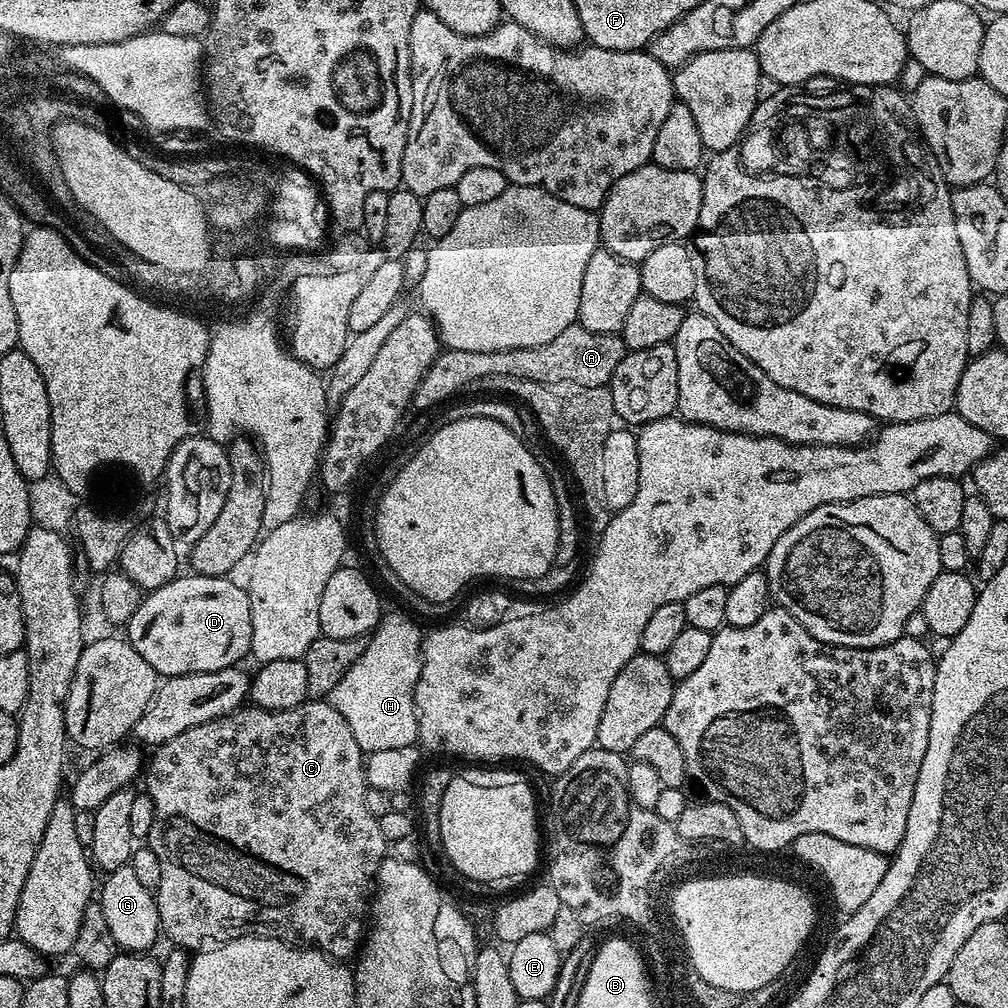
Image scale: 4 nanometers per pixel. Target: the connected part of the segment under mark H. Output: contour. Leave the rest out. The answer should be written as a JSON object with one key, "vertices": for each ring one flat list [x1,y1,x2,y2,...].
{"vertices":[[385,611,381,615,380,621,376,623,375,628,372,629,368,636,369,646,365,652,353,665,349,666,346,674,343,674,342,680,334,686,330,702,334,706,334,710,338,710,338,714,342,714,342,718,346,718,346,726,350,726,350,734,354,734,354,742,358,742,361,752,367,754,370,752,377,752,378,750,398,750,398,746,410,746,416,744,420,731,418,730,418,718,416,717,416,683,420,677,420,651,424,648,425,633,420,632,420,628,415,624,413,617,407,611,402,612,388,612]]}

